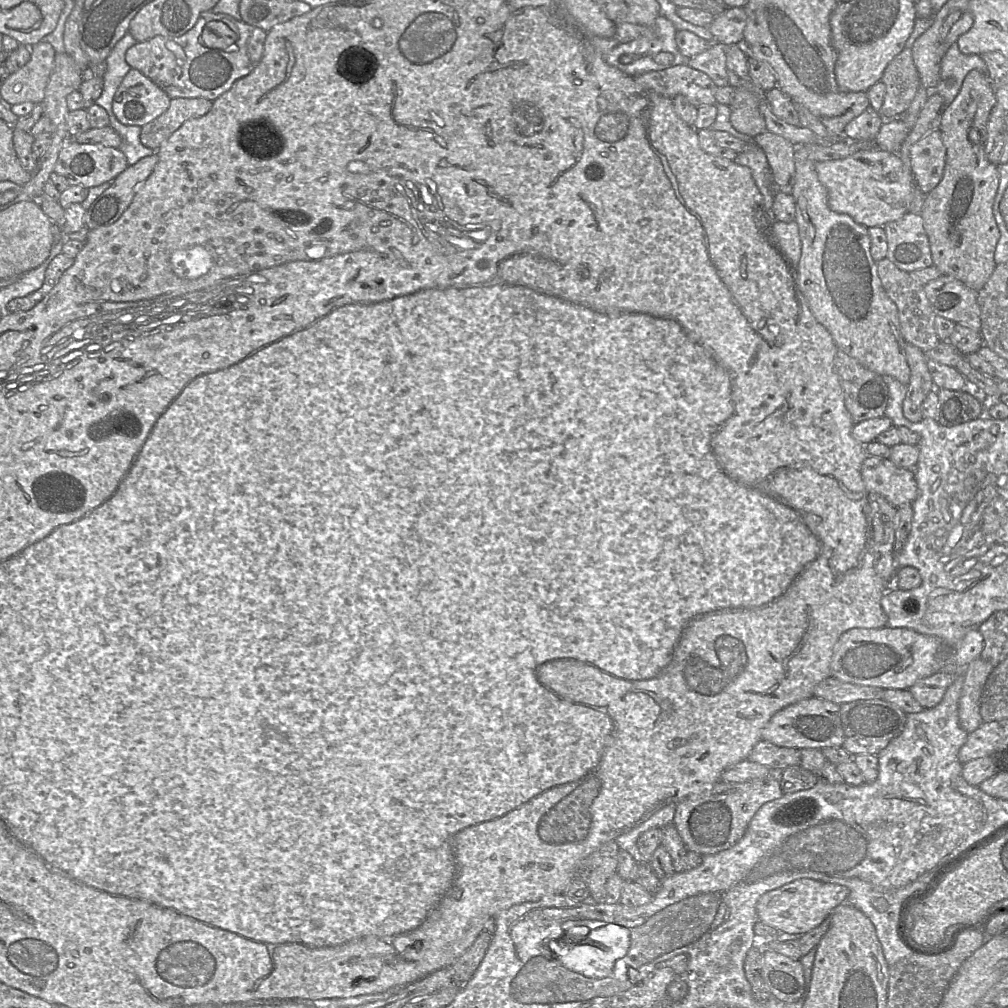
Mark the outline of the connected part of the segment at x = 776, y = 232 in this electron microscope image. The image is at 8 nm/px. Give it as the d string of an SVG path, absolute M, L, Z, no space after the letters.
M774 221L771 227L771 239L796 271L801 257L801 240L797 222Z

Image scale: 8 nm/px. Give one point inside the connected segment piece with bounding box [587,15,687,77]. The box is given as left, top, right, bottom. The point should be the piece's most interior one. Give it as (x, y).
(647, 41)

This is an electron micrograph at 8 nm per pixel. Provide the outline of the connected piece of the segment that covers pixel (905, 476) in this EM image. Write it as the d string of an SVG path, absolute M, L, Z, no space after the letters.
M867 456L861 476L868 493L883 496L896 508L913 503L918 496L914 470L899 468L889 459Z

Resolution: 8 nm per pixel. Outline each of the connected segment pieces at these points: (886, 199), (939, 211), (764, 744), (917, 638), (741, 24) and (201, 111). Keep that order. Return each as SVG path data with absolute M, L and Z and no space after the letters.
M901 119L885 121L876 136L876 148L862 149L839 160L816 162L815 170L827 190L829 208L848 214L867 228L884 227L909 212L916 184L911 168L906 167L898 156L909 131Z
M971 70L957 96L942 112L939 130L946 148L945 169L938 185L926 194L920 212L933 265L942 275L951 276L977 292L994 271L994 253L1000 237L992 211L999 171L985 156L987 121L995 103L995 87L987 75Z
M760 740L747 759L765 765L772 771L782 771L787 767L800 765L801 749L779 747L771 742Z
M854 628L843 633L834 645L830 664L830 677L847 683L878 687L884 690L909 689L918 680L929 677L939 671L959 673L973 660L980 657L983 646L984 638L979 630L969 631L955 647L950 648L934 636L920 634L908 628Z
M744 7L726 8L714 17L708 29L719 42L725 46L742 44L747 15Z
M173 98L165 113L141 127L141 143L153 150L159 149L186 121L207 114L213 101L206 98Z

